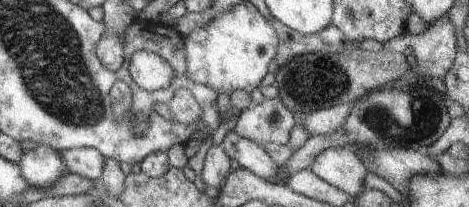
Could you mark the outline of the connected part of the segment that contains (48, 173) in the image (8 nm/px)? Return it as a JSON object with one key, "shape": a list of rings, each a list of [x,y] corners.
{"shape":[[[38,144],[36,148],[24,152],[18,164],[28,185],[45,191],[51,189],[60,176],[68,173],[59,151],[53,148]]]}

